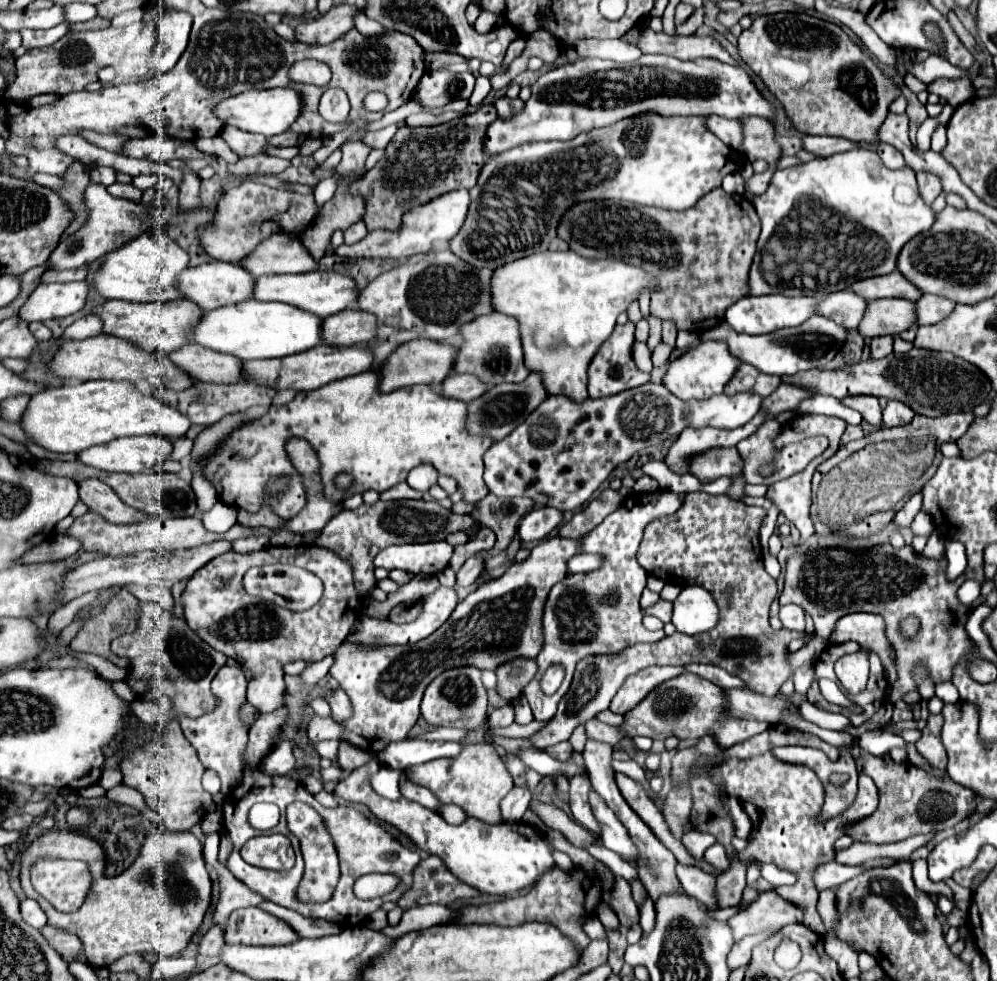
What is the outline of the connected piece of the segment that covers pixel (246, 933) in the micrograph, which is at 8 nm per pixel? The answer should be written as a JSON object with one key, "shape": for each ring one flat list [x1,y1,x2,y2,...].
{"shape":[[241,908,235,910,225,928,227,944,243,946,287,946,297,942,301,936,285,920,261,910]]}

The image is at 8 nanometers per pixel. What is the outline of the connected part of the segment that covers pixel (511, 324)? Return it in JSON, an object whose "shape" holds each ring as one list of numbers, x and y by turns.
{"shape":[[493,312,465,324,461,328,461,334,465,342,459,348,459,354,455,360,455,372,475,374,481,382,489,386,495,386,501,382,523,382,529,376,531,370,523,362,521,330,515,318,505,316,501,312]]}

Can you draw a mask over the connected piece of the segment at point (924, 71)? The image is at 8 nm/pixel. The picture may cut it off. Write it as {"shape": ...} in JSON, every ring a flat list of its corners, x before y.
{"shape":[[897,56,897,64,905,64,907,72,915,74,921,82,929,84,937,78,957,78,957,76,965,76,965,70,961,68,955,68,953,64,949,64,947,60,939,58,939,56,929,56,925,62,913,62,911,58,903,58,903,56]]}

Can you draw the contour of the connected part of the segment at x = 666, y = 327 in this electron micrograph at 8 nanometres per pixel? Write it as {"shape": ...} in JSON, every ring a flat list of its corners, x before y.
{"shape":[[663,322,663,344,669,344,675,348,675,338,677,338,677,328,673,322]]}

